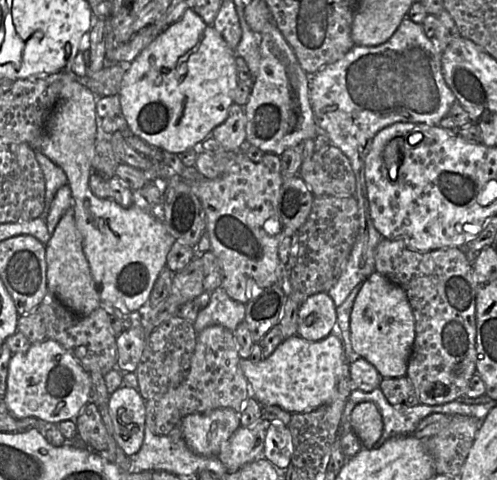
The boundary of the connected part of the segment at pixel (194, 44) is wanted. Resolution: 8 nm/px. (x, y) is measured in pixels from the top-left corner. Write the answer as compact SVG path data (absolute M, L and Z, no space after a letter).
M187 9L182 17L164 29L130 64L125 73L118 96L120 98L121 109L127 121L130 130L149 145L168 151L174 154L180 154L187 151L199 142L209 137L212 130L225 121L228 115L229 107L234 103L234 92L238 84L236 62L236 52L225 42L222 35L213 27L206 24L204 20L192 9Z

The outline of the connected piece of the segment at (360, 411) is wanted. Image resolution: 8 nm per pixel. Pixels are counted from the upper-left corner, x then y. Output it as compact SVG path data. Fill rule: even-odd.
M370 401L357 404L349 417L352 431L366 448L375 448L383 432L383 420L378 406Z

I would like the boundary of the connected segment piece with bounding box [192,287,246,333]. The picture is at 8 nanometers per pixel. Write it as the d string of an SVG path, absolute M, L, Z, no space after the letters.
M219 287L211 292L209 304L201 309L193 327L196 333L213 325L225 327L231 332L245 319L246 305L233 300L226 291Z

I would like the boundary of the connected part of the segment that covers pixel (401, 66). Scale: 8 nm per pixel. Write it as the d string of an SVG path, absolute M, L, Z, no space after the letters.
M405 17L386 42L377 46L354 46L341 59L326 65L310 76L310 103L319 131L326 134L330 142L349 159L356 179L355 197L360 228L341 276L327 292L336 307L339 307L351 291L375 271L374 252L383 239L370 216L365 179L365 158L373 138L381 129L395 123L438 125L448 115L451 106L457 100L443 77L441 54L435 42L426 36L422 25Z

